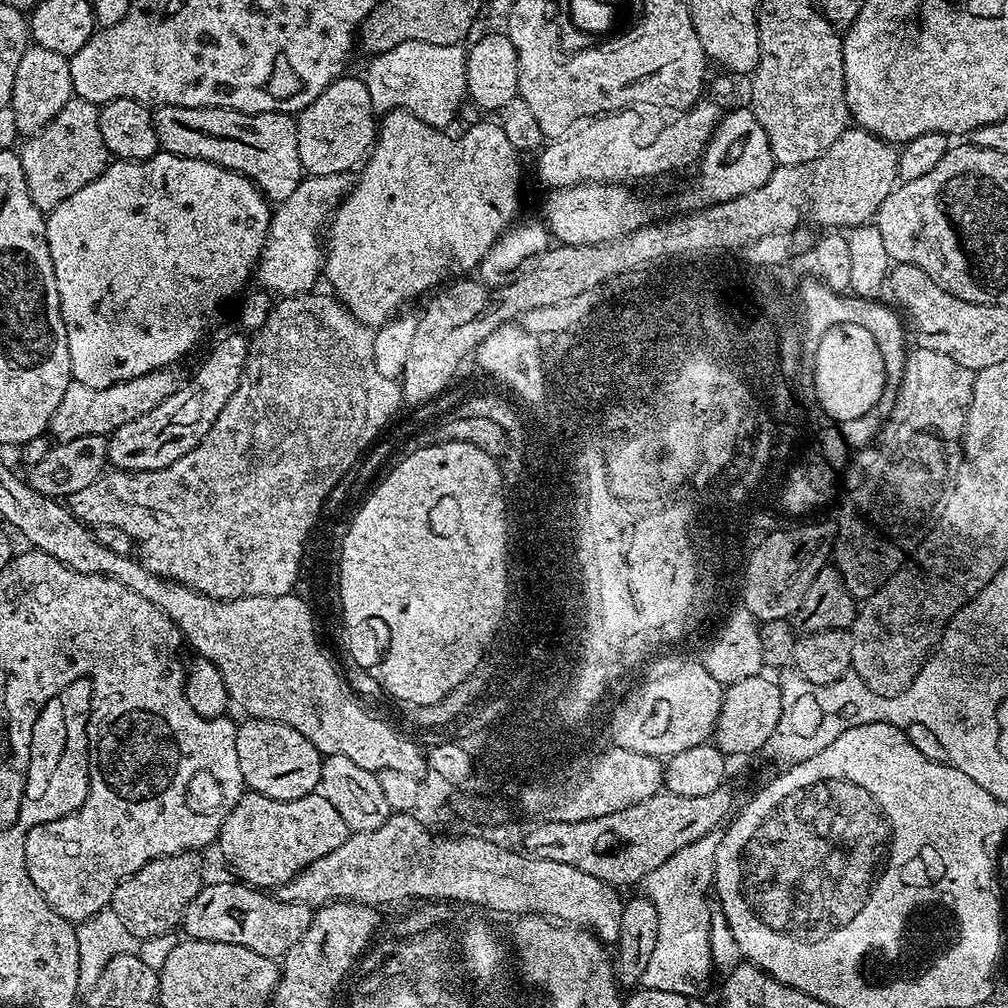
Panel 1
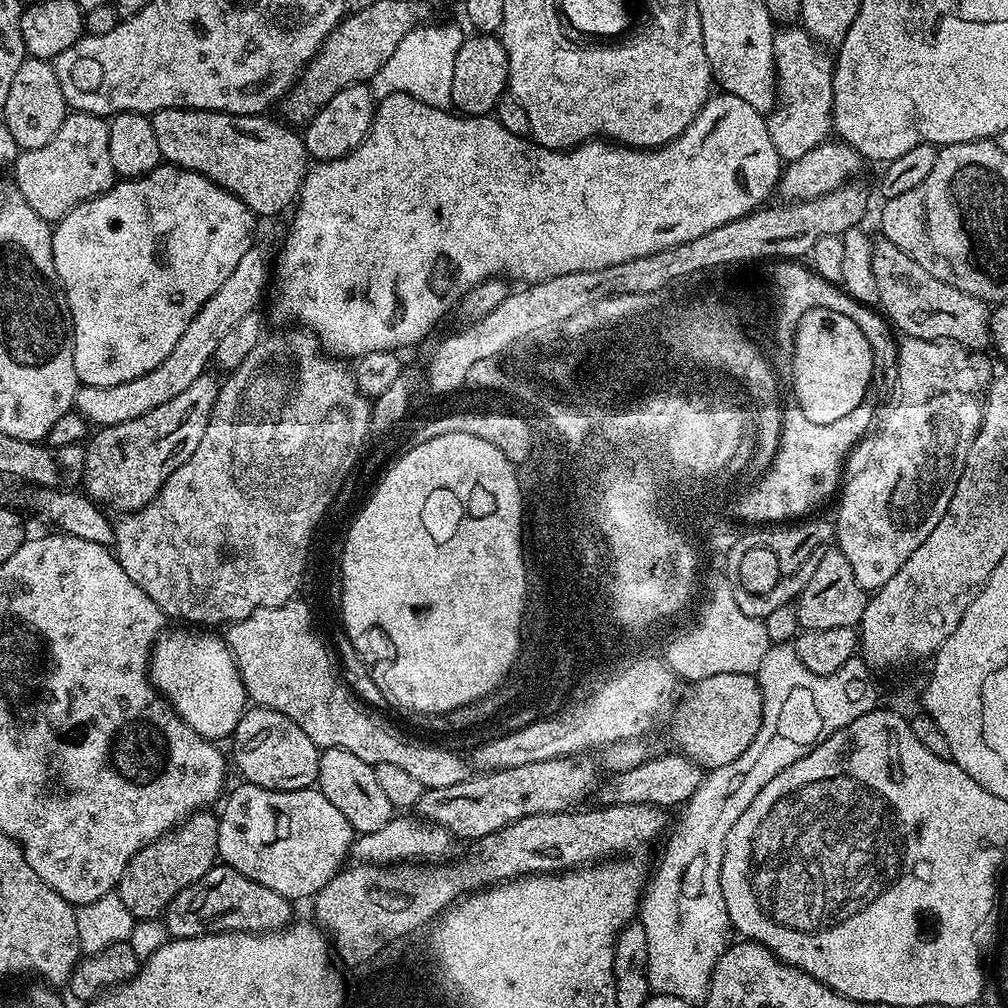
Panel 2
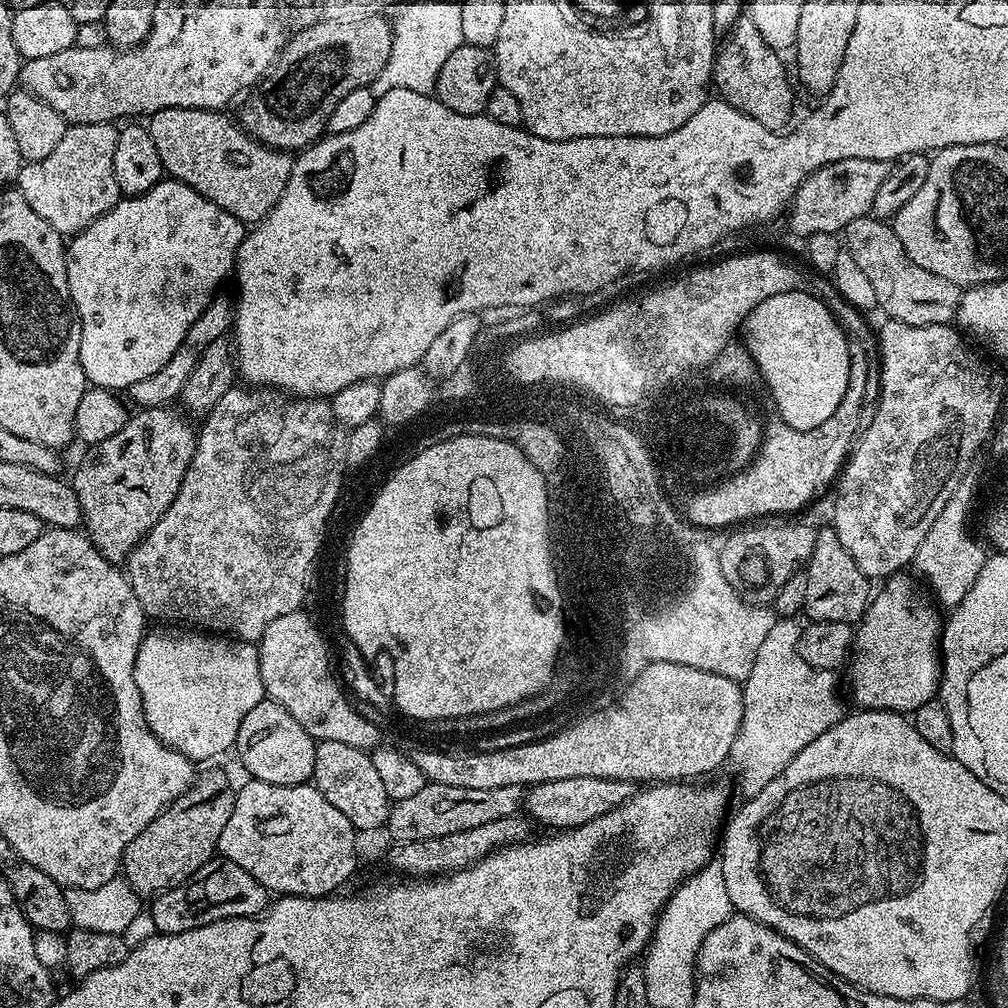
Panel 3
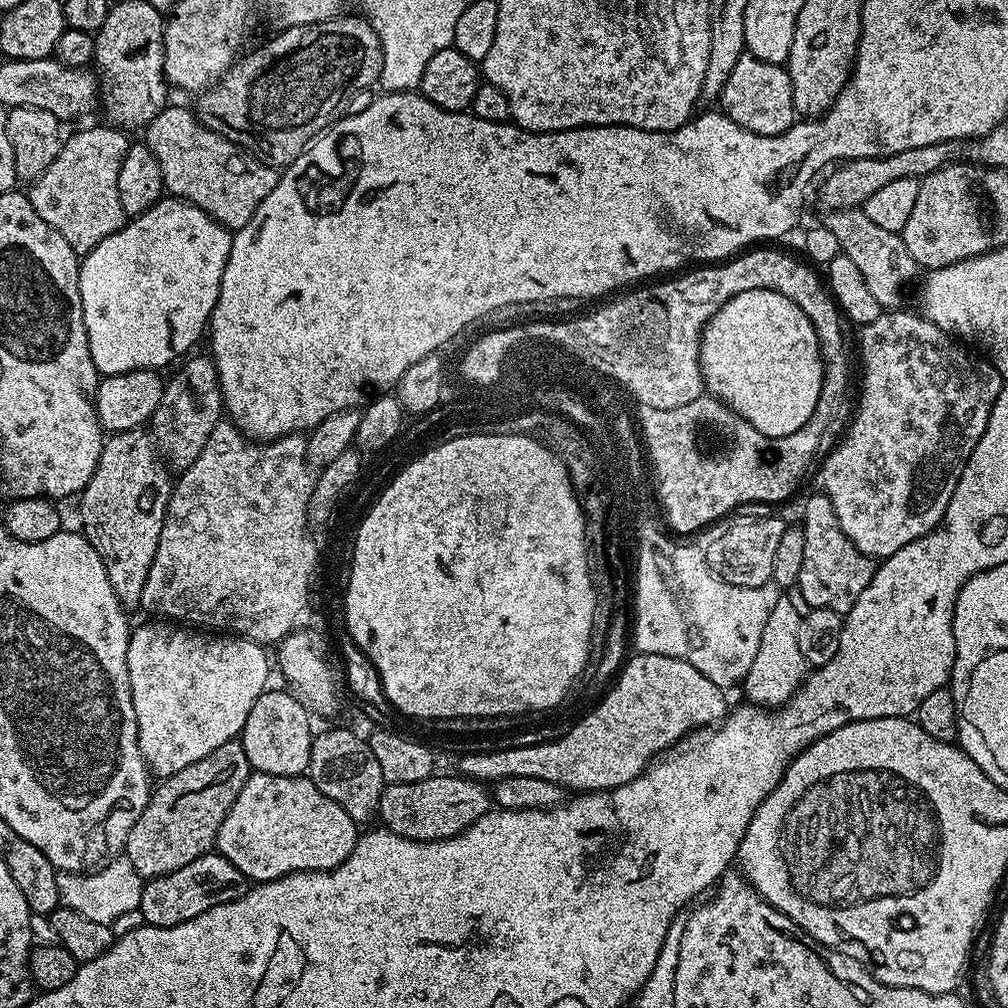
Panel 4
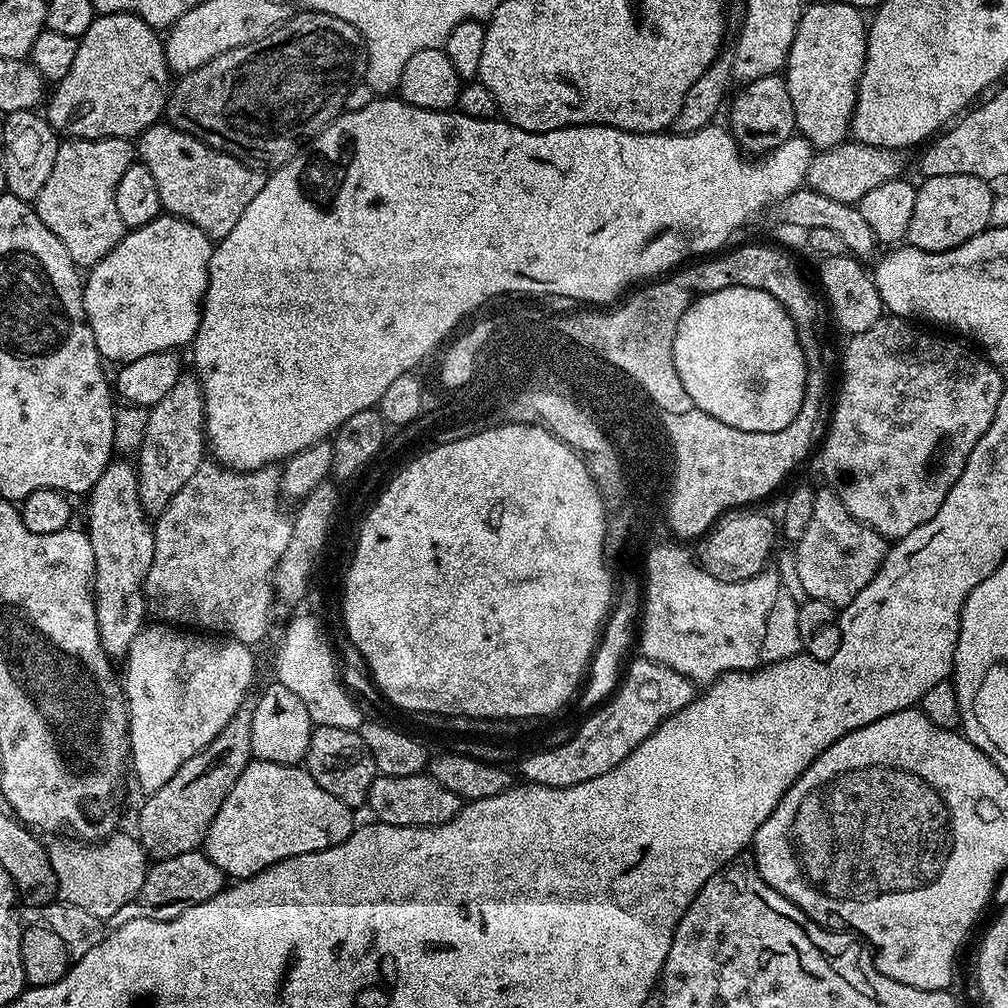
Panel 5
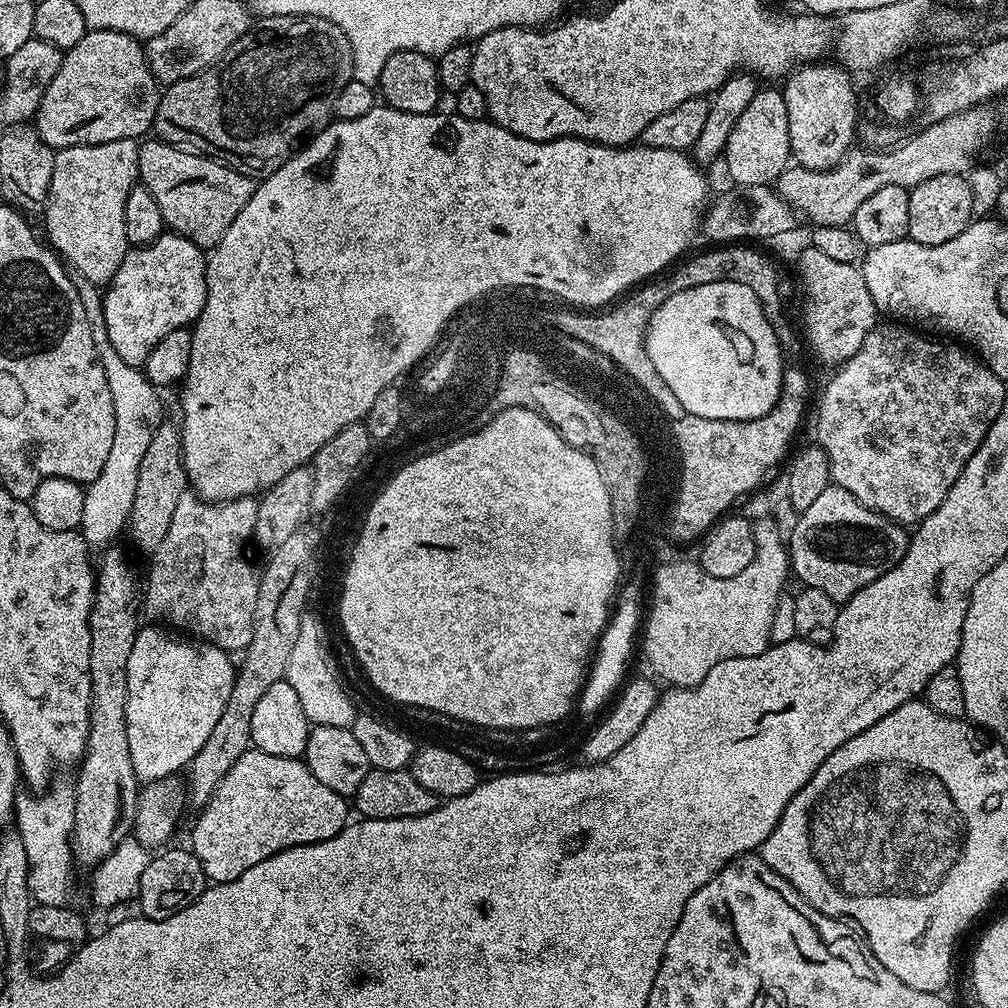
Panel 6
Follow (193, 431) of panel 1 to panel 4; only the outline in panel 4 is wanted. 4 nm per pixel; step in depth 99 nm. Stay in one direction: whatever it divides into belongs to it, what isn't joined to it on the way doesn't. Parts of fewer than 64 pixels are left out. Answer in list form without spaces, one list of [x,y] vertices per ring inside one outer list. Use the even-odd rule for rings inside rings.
[[[138,427],[125,432],[111,433],[105,439],[104,449],[98,458],[98,466],[83,492],[79,493],[81,524],[79,527],[83,536],[90,542],[90,546],[98,550],[98,558],[102,558],[102,566],[106,566],[110,586],[125,610],[140,608],[142,586],[146,586],[146,574],[150,574],[150,566],[158,550],[158,538],[162,534],[164,515],[172,497],[173,487],[173,473],[166,467],[156,441],[143,427]]]

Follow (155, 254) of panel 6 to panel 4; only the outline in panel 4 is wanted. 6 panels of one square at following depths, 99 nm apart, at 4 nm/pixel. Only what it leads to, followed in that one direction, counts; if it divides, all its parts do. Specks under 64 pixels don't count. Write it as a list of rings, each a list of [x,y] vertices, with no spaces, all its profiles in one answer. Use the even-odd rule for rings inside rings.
[[[162,198],[157,204],[150,206],[150,210],[146,210],[141,216],[131,217],[124,227],[118,229],[114,234],[110,234],[110,238],[102,238],[102,242],[98,242],[98,246],[94,246],[94,250],[83,253],[78,274],[78,290],[82,298],[82,314],[86,322],[86,338],[90,346],[90,358],[94,358],[94,366],[100,371],[101,377],[126,374],[147,368],[164,370],[167,364],[173,363],[172,365],[175,365],[177,361],[187,357],[195,349],[192,347],[199,342],[200,336],[202,340],[205,335],[212,318],[212,311],[218,302],[218,290],[222,286],[222,270],[226,270],[226,262],[230,258],[232,238],[233,233],[229,229],[221,226],[214,218],[210,218],[210,214],[206,214],[198,206],[185,200]]]

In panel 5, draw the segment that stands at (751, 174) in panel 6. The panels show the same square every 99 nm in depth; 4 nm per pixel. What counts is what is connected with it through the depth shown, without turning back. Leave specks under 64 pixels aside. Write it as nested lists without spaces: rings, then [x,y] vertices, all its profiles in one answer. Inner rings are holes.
[[[783,75],[763,76],[743,85],[739,91],[737,96],[735,93],[731,97],[732,113],[729,114],[727,123],[730,125],[732,137],[745,153],[772,152],[794,135],[796,132],[794,102],[790,102],[790,90]]]

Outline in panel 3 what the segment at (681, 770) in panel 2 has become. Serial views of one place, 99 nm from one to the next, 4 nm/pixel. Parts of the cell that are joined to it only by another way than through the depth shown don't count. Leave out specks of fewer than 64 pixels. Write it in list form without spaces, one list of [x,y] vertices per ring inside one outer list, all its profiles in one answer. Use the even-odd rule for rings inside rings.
[[[558,778],[554,782],[533,784],[522,801],[523,811],[529,821],[545,824],[548,830],[571,830],[610,810],[621,808],[634,795],[634,786],[628,780],[603,780],[602,778]]]

